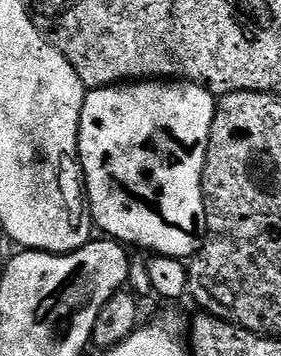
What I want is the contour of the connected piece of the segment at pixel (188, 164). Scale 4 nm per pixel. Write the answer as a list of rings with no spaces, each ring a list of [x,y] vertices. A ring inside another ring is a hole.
[[[128,81],[123,85],[98,87],[89,90],[84,97],[80,114],[80,166],[82,183],[86,188],[86,203],[90,208],[90,219],[97,228],[101,227],[105,236],[111,237],[125,245],[133,243],[136,247],[145,247],[156,255],[169,255],[172,259],[191,260],[204,244],[208,226],[204,208],[204,166],[206,153],[210,145],[210,129],[216,116],[217,96],[199,83],[187,81]]]

